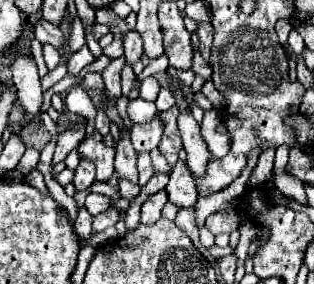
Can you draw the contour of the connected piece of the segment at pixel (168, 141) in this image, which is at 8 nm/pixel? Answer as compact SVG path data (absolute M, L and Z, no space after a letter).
M174 106L168 112L162 112L160 118L164 120L164 134L162 134L158 150L162 152L162 156L168 160L168 166L172 168L177 163L179 152L183 148L180 134L178 134L178 126L176 126L178 108Z

